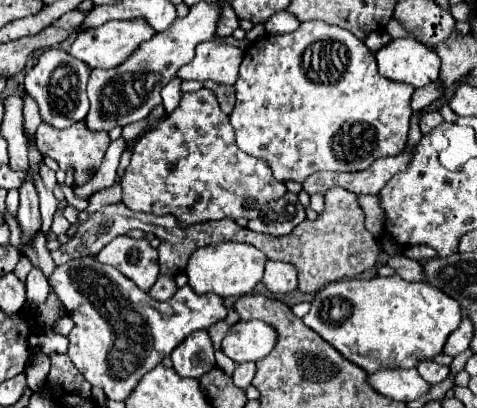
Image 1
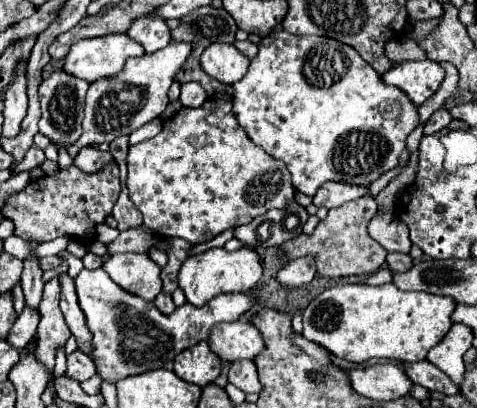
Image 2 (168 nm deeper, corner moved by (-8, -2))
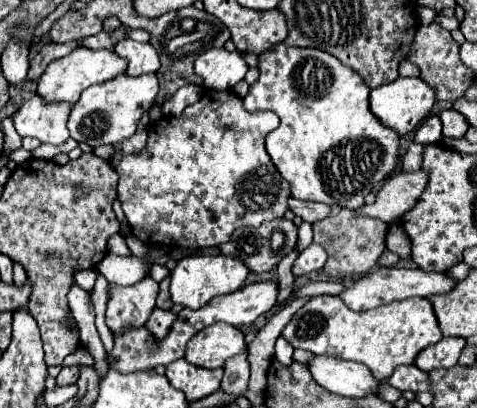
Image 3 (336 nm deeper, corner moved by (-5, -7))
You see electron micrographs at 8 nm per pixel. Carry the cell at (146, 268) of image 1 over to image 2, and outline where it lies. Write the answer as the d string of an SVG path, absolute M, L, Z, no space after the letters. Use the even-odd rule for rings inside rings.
M114 254L102 268L122 290L146 302L152 302L162 290L160 268L146 254Z

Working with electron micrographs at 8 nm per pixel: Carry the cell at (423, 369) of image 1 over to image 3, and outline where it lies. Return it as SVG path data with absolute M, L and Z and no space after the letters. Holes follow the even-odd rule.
M403 365L393 371L393 375L387 379L389 385L393 385L399 391L429 391L429 373L421 371L417 365Z

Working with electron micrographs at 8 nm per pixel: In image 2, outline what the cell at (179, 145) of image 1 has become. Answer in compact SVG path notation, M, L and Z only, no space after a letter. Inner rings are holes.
M208 98L208 100L206 100L202 106L198 106L198 108L182 108L182 110L178 110L170 120L164 120L162 130L160 130L154 138L144 140L144 142L132 146L132 148L128 150L128 182L126 182L126 186L128 186L130 200L132 200L134 206L142 212L142 216L144 216L144 226L146 226L148 230L152 230L152 232L158 234L158 236L182 238L182 240L188 240L188 242L192 242L192 244L208 242L208 240L212 240L214 236L218 236L220 232L224 232L224 230L228 230L228 228L236 228L236 226L248 224L252 218L256 218L256 216L268 212L270 208L282 208L282 206L286 206L288 202L294 200L294 186L292 186L292 182L290 182L290 174L288 174L286 166L284 166L280 160L276 160L274 156L266 154L260 146L256 146L256 144L248 138L246 130L236 122L236 114L234 114L234 110L232 110L232 102L230 102L230 100L218 100L218 98Z

